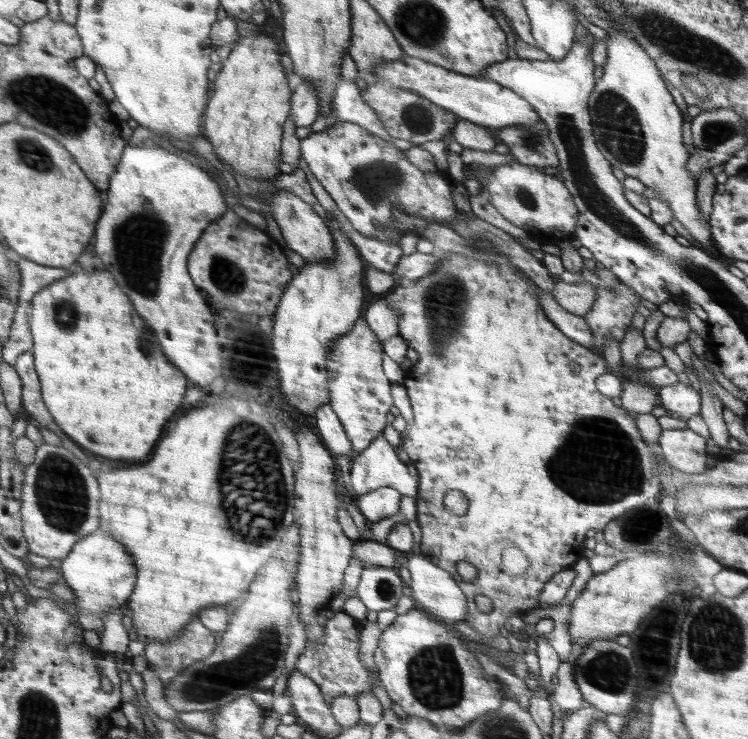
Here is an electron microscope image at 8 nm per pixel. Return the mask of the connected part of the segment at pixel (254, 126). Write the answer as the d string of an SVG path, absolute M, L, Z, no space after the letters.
M259 31L257 36L241 38L234 45L222 69L217 73L209 102L210 112L206 112L205 130L208 142L218 158L234 168L235 174L246 178L273 178L277 176L280 164L280 142L282 142L282 124L288 120L288 112L292 110L293 90L289 84L284 65L280 60L280 51L276 41Z

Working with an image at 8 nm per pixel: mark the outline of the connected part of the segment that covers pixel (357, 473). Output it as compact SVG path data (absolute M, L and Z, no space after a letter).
M382 433L364 451L355 454L350 462L350 484L352 484L357 496L374 491L376 488L390 487L398 490L406 498L416 497L419 480L408 472L408 467L398 459L397 453L398 450L386 440Z

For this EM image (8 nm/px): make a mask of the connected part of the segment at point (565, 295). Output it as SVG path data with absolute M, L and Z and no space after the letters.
M565 281L554 282L552 296L564 310L584 317L589 314L593 304L597 302L596 288L590 283L566 284Z

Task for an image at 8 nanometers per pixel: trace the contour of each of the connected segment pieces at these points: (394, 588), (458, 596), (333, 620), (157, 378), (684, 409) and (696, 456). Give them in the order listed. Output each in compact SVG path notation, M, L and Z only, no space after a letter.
M363 567L358 586L354 590L365 607L376 612L394 609L398 600L404 596L400 576L392 567Z
M410 553L405 556L405 560L412 578L412 583L408 584L411 590L408 595L415 600L417 608L443 624L464 621L468 614L468 600L454 576L422 554Z
M343 613L329 615L324 640L321 642L308 640L305 644L306 649L295 662L295 668L314 681L328 704L341 695L356 699L362 693L370 693L380 675L372 666L362 663L358 656L360 628L356 623L357 621L350 615Z
M80 264L64 280L58 280L31 300L29 329L33 336L33 363L41 384L41 397L54 422L82 450L95 456L142 462L154 448L168 418L184 400L188 382L172 366L154 338L154 332L134 312L132 302L118 288L112 274L103 269L84 274Z
M677 383L659 388L660 404L680 417L690 418L701 410L701 395L691 386Z
M688 427L663 430L659 436L659 448L665 462L677 471L688 474L704 472L708 467L706 438Z

